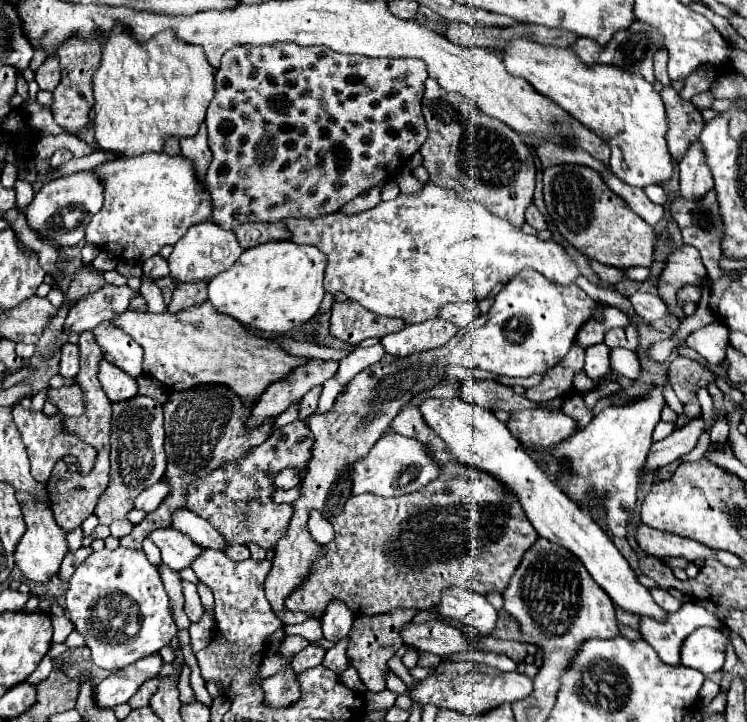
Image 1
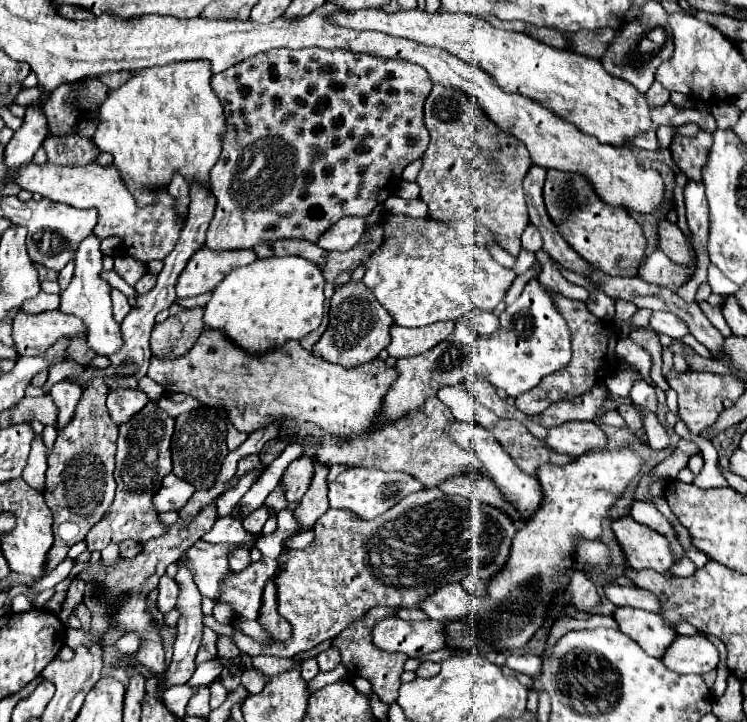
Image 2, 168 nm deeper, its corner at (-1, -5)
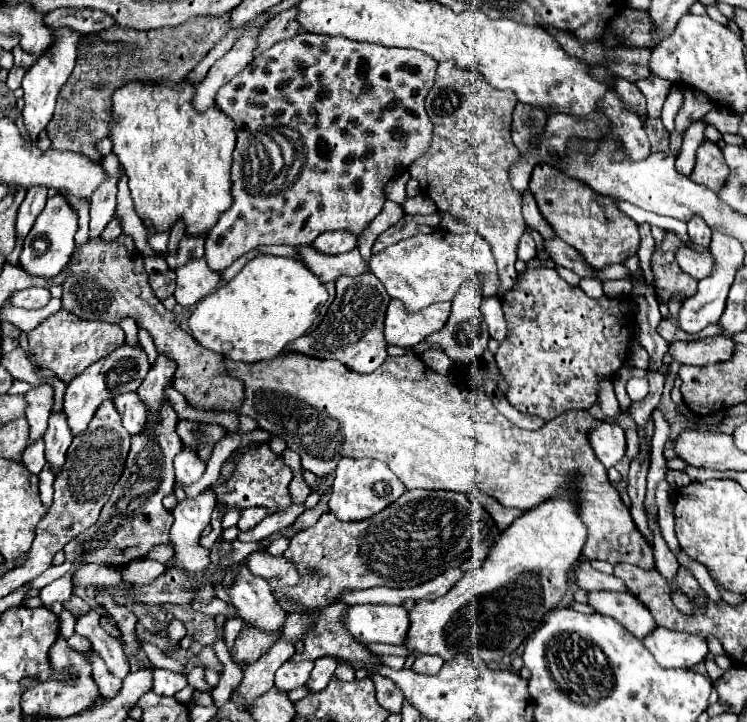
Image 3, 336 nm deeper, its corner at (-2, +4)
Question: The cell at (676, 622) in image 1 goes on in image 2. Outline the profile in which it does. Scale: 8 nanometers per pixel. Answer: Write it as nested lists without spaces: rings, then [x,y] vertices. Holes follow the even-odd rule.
[[[619,607],[615,611],[615,621],[619,623],[619,629],[625,635],[637,641],[641,649],[655,659],[663,659],[667,647],[679,637],[675,627],[663,621],[661,615],[655,615],[643,609]]]

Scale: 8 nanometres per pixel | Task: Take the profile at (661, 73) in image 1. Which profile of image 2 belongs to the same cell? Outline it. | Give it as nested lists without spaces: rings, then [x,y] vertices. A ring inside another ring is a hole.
[[[655,81],[651,85],[651,89],[645,93],[645,97],[647,97],[651,107],[661,107],[661,105],[665,105],[669,101],[669,91],[659,81]]]

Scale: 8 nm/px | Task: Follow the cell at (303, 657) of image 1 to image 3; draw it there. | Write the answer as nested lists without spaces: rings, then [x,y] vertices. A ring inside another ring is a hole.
[[[286,662],[276,670],[276,688],[278,690],[294,690],[304,686],[304,682],[310,678],[314,662]]]

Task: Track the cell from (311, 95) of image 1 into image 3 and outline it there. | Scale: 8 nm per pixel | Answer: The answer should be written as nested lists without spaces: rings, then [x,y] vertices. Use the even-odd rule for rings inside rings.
[[[298,32],[294,38],[288,38],[286,42],[278,42],[270,50],[256,56],[240,74],[236,74],[228,84],[224,84],[218,90],[216,96],[216,108],[224,112],[232,122],[238,136],[236,150],[234,150],[234,162],[232,162],[232,196],[234,204],[232,210],[226,210],[218,224],[212,228],[212,232],[206,236],[206,262],[208,266],[222,274],[234,260],[238,260],[242,254],[268,244],[288,244],[288,246],[306,246],[316,240],[318,234],[334,232],[334,230],[348,230],[356,238],[368,228],[368,224],[380,214],[386,198],[384,198],[384,186],[388,180],[392,180],[396,174],[404,172],[412,160],[420,158],[430,142],[432,142],[432,122],[424,110],[424,98],[430,92],[434,84],[438,62],[430,58],[428,54],[420,50],[404,50],[404,48],[386,48],[378,44],[362,44],[348,40],[344,36],[324,36],[324,34],[308,34]],[[252,140],[258,140],[264,146],[266,156],[250,158],[250,152],[254,152]]]

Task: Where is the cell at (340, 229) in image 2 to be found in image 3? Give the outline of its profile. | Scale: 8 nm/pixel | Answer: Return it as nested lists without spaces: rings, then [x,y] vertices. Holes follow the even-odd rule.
[[[344,230],[340,232],[324,232],[316,238],[316,242],[312,242],[312,246],[326,256],[336,256],[342,252],[350,252],[356,248],[356,238]]]

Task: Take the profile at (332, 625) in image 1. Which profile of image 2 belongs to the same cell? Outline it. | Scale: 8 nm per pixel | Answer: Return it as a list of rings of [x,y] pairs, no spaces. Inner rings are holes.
[[[335,645],[317,655],[317,663],[319,663],[319,669],[321,669],[321,671],[331,671],[331,669],[335,669],[339,661],[341,661],[341,657],[339,657],[339,651],[335,651]]]

